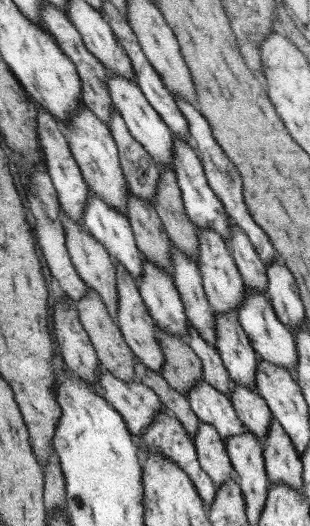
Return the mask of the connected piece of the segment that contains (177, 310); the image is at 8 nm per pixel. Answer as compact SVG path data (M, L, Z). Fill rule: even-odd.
M144 259L143 275L136 280L150 316L160 329L189 342L187 316L170 273Z

